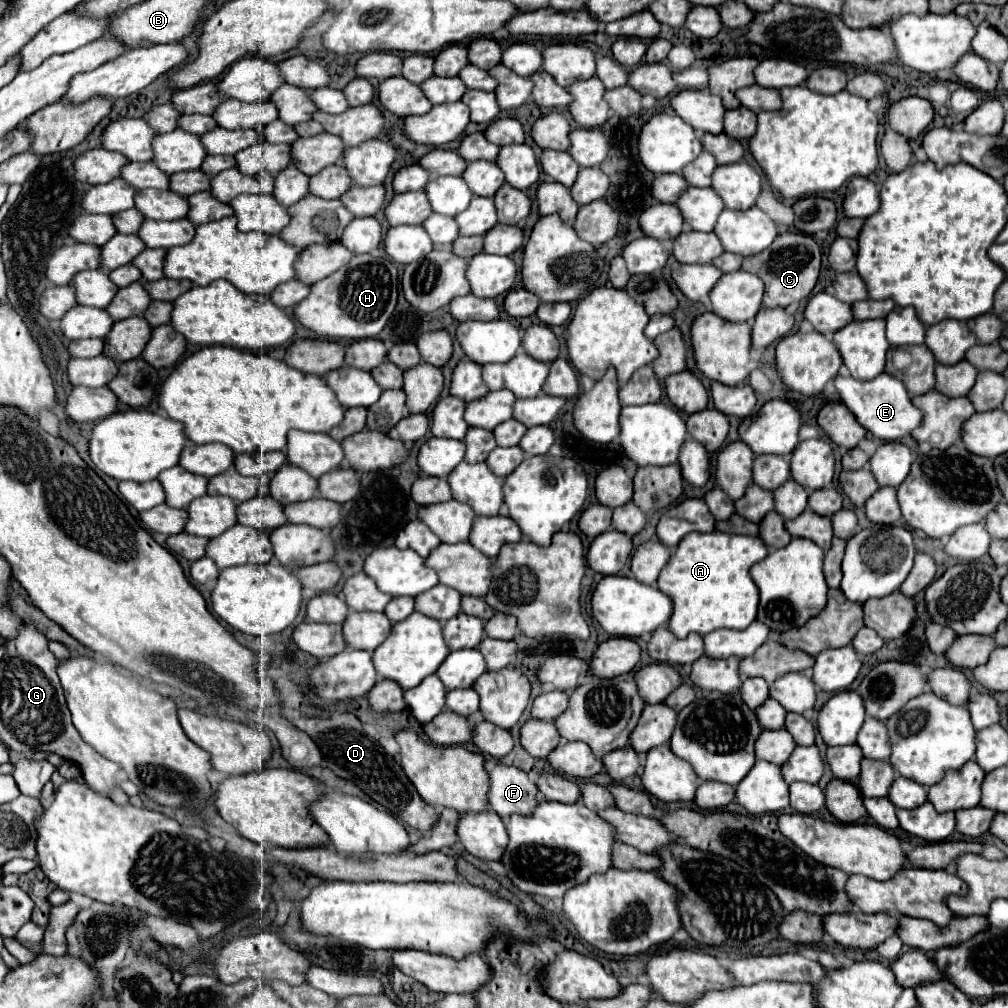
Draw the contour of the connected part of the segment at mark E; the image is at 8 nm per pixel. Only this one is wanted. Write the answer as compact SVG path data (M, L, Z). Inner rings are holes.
M880 374L874 380L854 380L852 376L836 376L834 378L834 386L838 390L840 400L844 402L844 406L854 414L854 418L868 430L872 432L876 438L890 442L890 440L900 440L904 436L908 436L914 428L920 426L922 422L922 412L912 406L910 402L910 394L904 388L904 384L890 376L890 374Z

